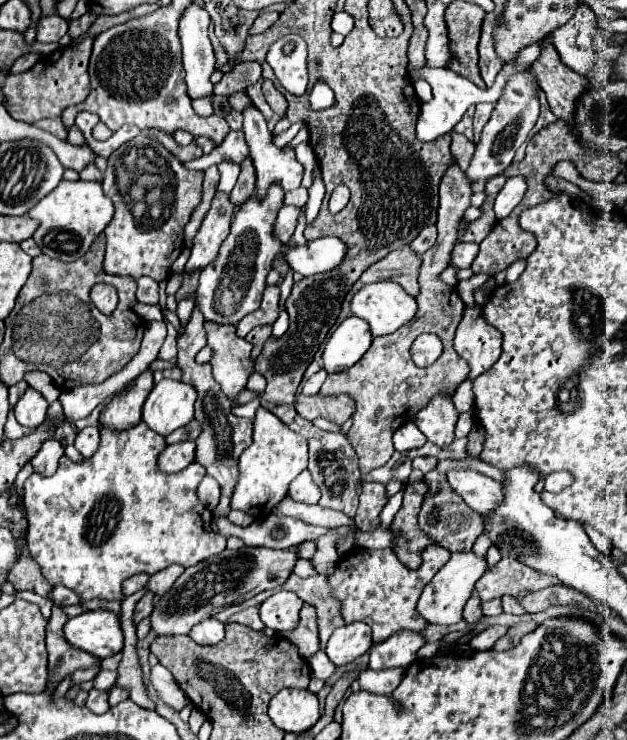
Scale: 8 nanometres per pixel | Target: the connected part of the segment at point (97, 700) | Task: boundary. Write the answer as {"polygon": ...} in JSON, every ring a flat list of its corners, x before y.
{"polygon":[[90,690,90,696,88,696,88,700,86,700,86,708,92,710,94,714,104,714,104,712,108,712,108,708,110,708,108,696,106,696,104,692,100,692,100,690]]}

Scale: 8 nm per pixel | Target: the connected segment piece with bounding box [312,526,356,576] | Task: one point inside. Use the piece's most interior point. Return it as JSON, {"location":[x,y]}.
{"location":[326,557]}

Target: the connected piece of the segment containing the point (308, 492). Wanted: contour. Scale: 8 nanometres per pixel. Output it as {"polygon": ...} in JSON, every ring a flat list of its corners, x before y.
{"polygon":[[302,470,302,474,298,474,298,478,294,478,294,482,290,484,288,496,292,500,312,504,320,500,320,488,312,482,312,476,308,474,308,470]]}

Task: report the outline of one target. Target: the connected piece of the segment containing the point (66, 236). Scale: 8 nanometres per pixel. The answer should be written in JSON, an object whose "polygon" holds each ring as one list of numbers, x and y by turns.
{"polygon":[[60,180,60,184,46,194,28,216,38,220,38,230,34,232,34,242,42,250,42,254,62,260,74,262,86,254,94,238,106,228,106,224,114,216,114,206,108,196,102,192,102,184,96,180]]}

